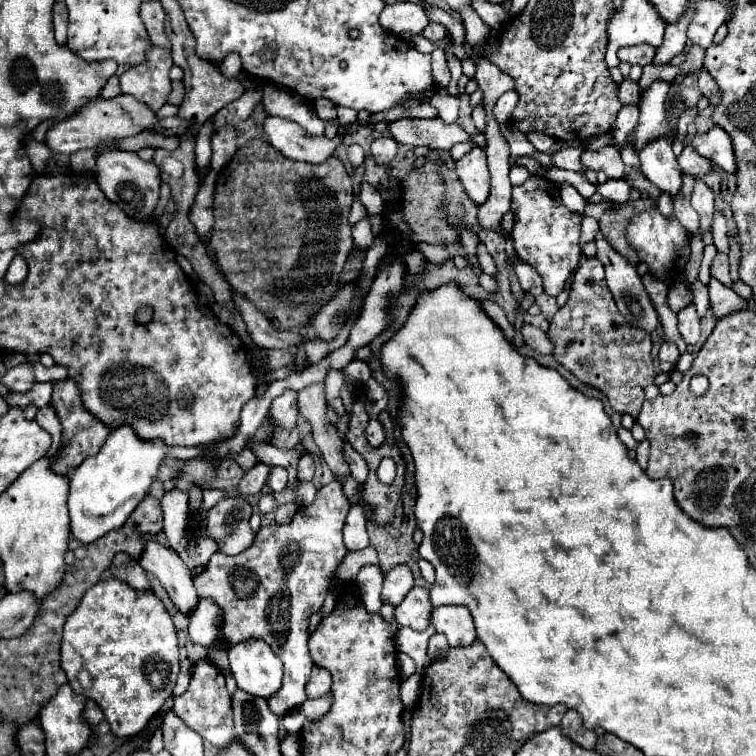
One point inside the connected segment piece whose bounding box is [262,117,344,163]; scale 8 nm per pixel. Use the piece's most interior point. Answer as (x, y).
(287, 137)

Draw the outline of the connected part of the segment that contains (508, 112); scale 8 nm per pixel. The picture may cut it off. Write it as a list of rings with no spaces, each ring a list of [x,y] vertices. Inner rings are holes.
[[[508,91],[504,93],[498,101],[496,101],[496,107],[494,107],[494,115],[496,115],[496,121],[498,123],[508,123],[510,117],[512,117],[512,111],[518,103],[518,93],[516,91]]]

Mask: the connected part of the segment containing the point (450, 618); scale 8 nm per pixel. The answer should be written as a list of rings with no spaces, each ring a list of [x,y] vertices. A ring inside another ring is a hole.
[[[462,605],[436,607],[432,611],[430,621],[432,621],[432,625],[436,627],[438,633],[444,633],[448,637],[450,647],[470,645],[472,641],[476,641],[476,631],[474,631],[472,615]]]

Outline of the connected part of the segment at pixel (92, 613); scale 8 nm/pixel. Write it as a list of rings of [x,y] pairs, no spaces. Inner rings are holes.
[[[110,577],[88,589],[76,613],[68,617],[60,661],[74,693],[100,705],[116,737],[132,737],[174,691],[180,669],[178,635],[154,591],[136,591]]]

